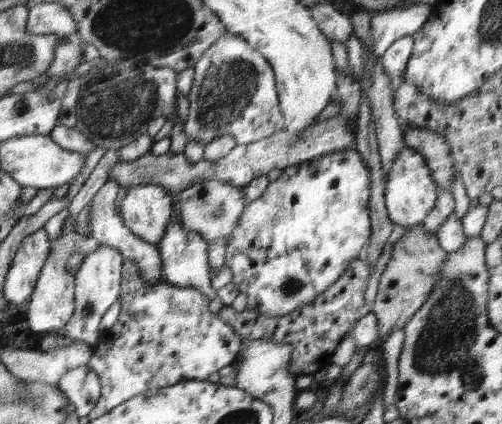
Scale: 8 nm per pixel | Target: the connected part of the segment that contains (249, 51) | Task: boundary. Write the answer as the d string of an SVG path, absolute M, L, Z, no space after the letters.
M225 34L211 46L193 67L194 79L189 92L189 113L183 131L190 138L209 144L218 136L233 136L237 145L260 141L272 134L283 132L284 113L281 111L279 92L276 88L275 71L268 59L238 35Z

